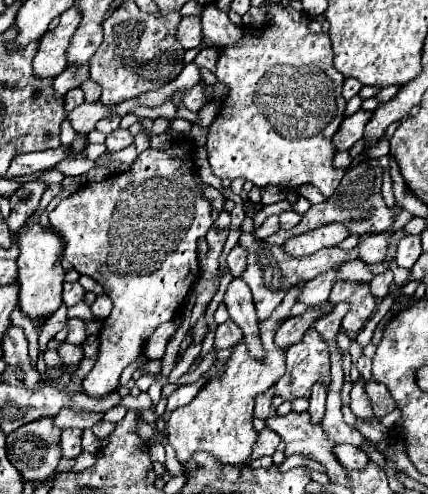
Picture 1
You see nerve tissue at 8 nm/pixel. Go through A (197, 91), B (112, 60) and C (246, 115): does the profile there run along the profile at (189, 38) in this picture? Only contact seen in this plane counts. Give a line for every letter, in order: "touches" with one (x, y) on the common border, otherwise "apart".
A: apart
B: touches (176, 35)
C: touches (200, 27)

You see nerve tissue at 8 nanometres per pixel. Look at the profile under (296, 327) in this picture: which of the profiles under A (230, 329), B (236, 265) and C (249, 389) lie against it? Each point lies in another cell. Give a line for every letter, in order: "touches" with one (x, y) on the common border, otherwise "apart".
A: apart
B: apart
C: touches (275, 341)

